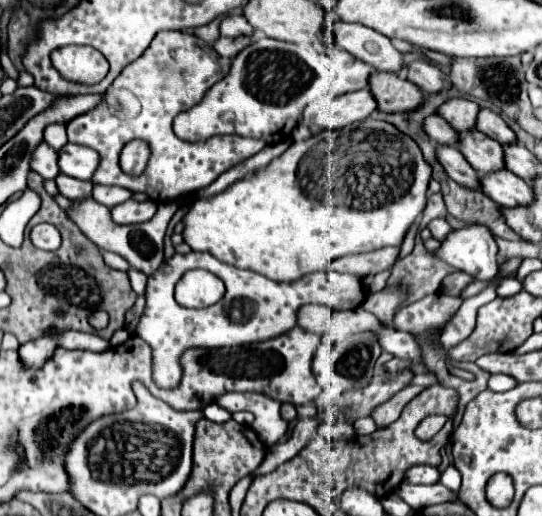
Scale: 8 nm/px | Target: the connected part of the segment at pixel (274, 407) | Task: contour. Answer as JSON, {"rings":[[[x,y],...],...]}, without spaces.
{"rings":[[[224,394],[222,398],[216,398],[216,402],[230,412],[252,412],[256,416],[252,428],[266,446],[276,444],[288,428],[280,416],[280,402],[274,402],[264,394]]]}

